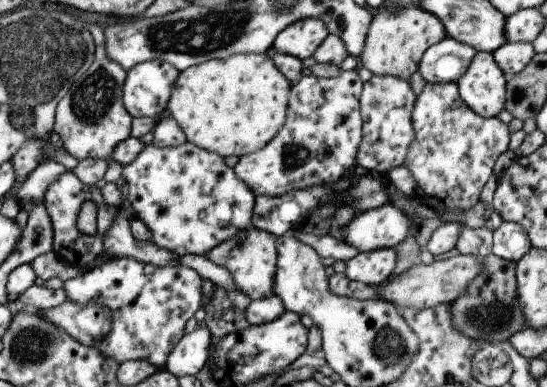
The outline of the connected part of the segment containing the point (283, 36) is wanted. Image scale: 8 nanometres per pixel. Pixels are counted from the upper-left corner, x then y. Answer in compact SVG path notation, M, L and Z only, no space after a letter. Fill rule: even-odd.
M300 19L281 30L272 41L271 48L276 53L304 60L313 56L316 47L329 32L320 19Z

